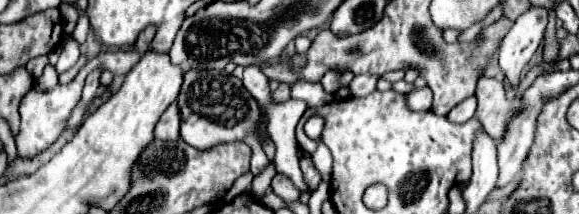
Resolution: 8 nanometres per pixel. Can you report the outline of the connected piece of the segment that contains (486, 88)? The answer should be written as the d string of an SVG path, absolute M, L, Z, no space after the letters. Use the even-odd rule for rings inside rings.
M481 78L477 84L475 92L479 106L477 106L477 118L487 130L487 134L501 142L505 132L507 132L507 122L523 110L523 100L509 100L503 96L503 88L497 80L491 78Z

